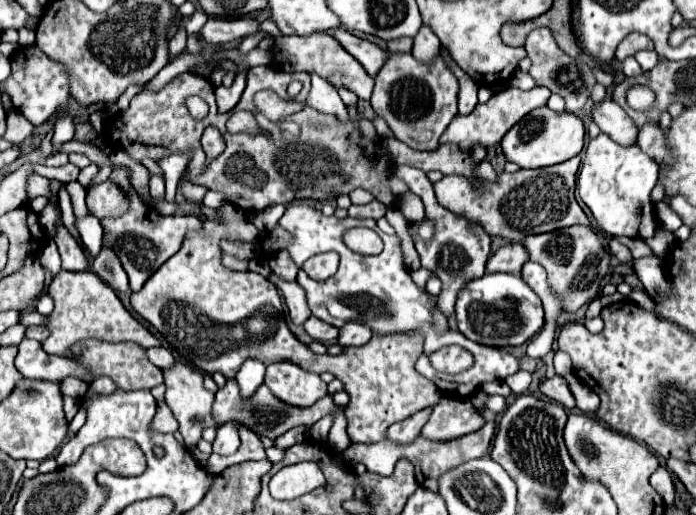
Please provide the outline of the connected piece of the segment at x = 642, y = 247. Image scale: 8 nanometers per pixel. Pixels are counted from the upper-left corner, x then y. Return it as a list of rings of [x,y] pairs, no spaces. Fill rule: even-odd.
[[[620,237],[620,241],[622,241],[624,245],[628,245],[628,249],[632,251],[632,257],[634,257],[634,259],[654,255],[654,253],[652,253],[652,249],[650,249],[650,247],[648,247],[644,241],[640,241],[640,239],[628,239],[628,237]]]

